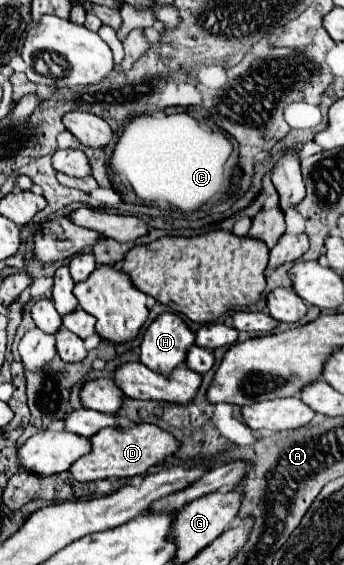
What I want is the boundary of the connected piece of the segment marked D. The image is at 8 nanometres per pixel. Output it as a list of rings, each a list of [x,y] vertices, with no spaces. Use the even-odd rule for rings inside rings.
[[[137,424],[133,428],[123,430],[103,428],[91,438],[91,446],[93,450],[87,456],[79,458],[69,470],[71,476],[79,482],[95,482],[101,478],[133,478],[135,474],[145,474],[151,466],[157,466],[179,450],[179,442],[175,442],[171,434],[159,430],[159,426],[155,424]]]

